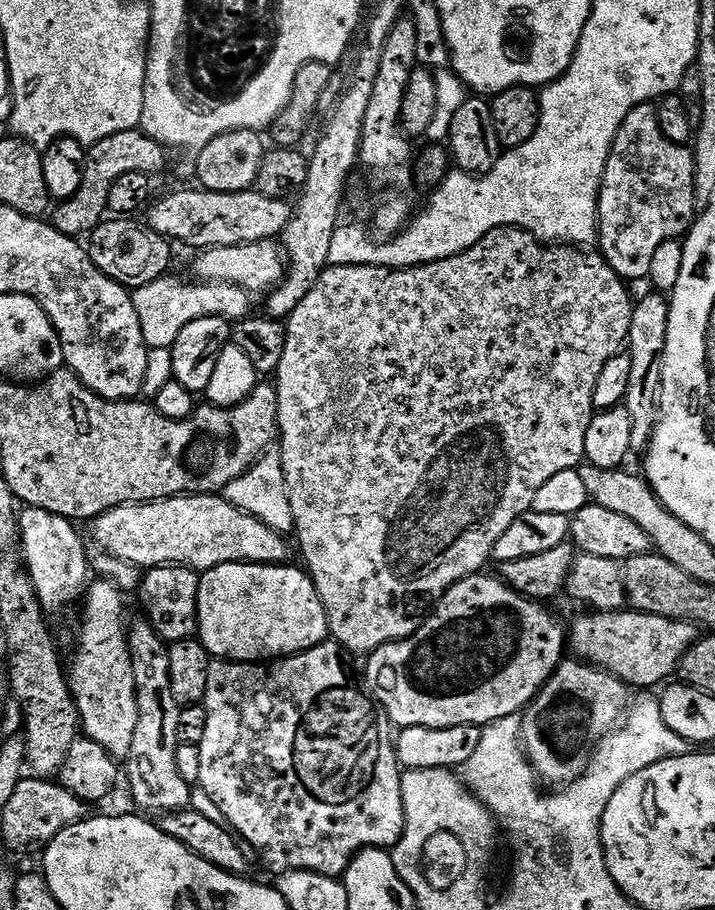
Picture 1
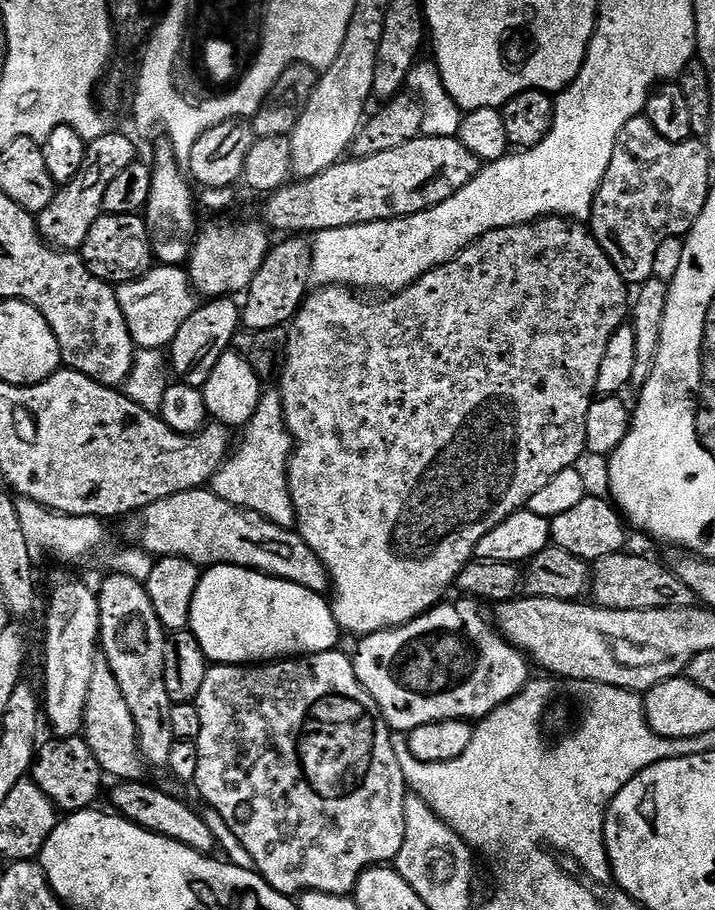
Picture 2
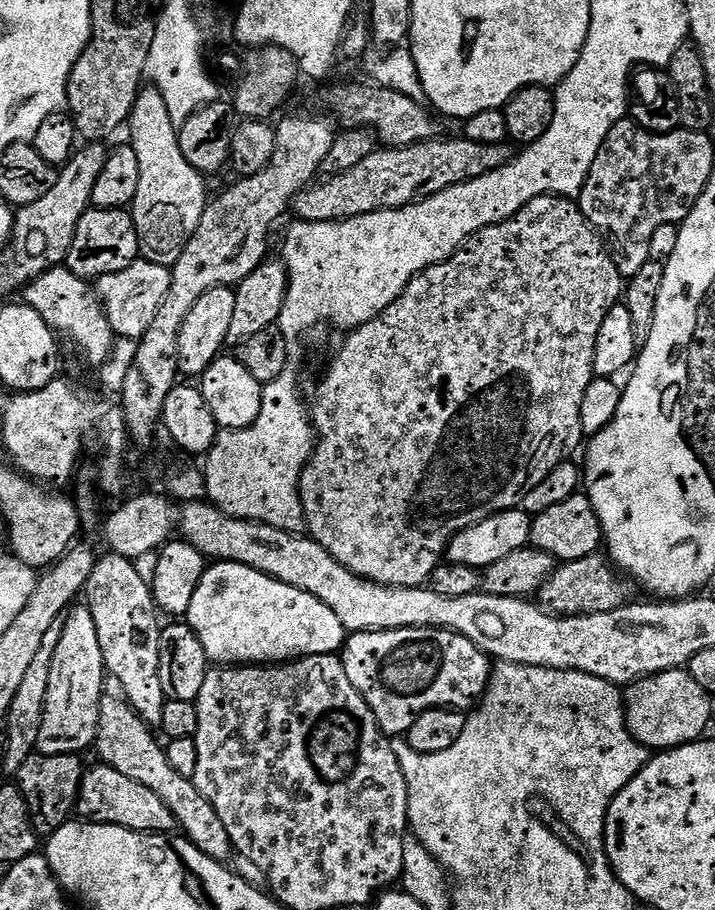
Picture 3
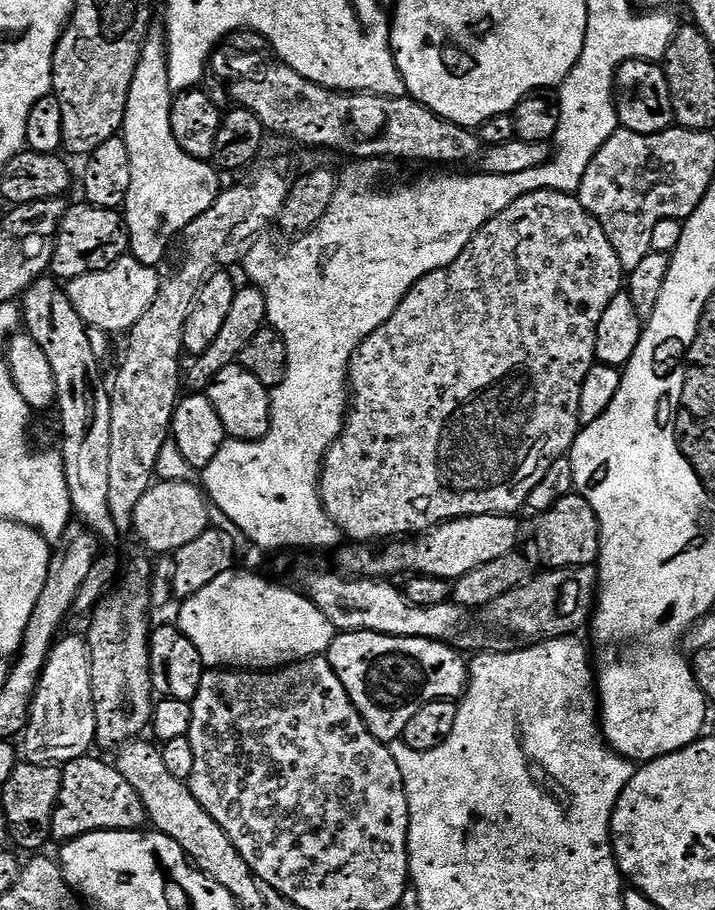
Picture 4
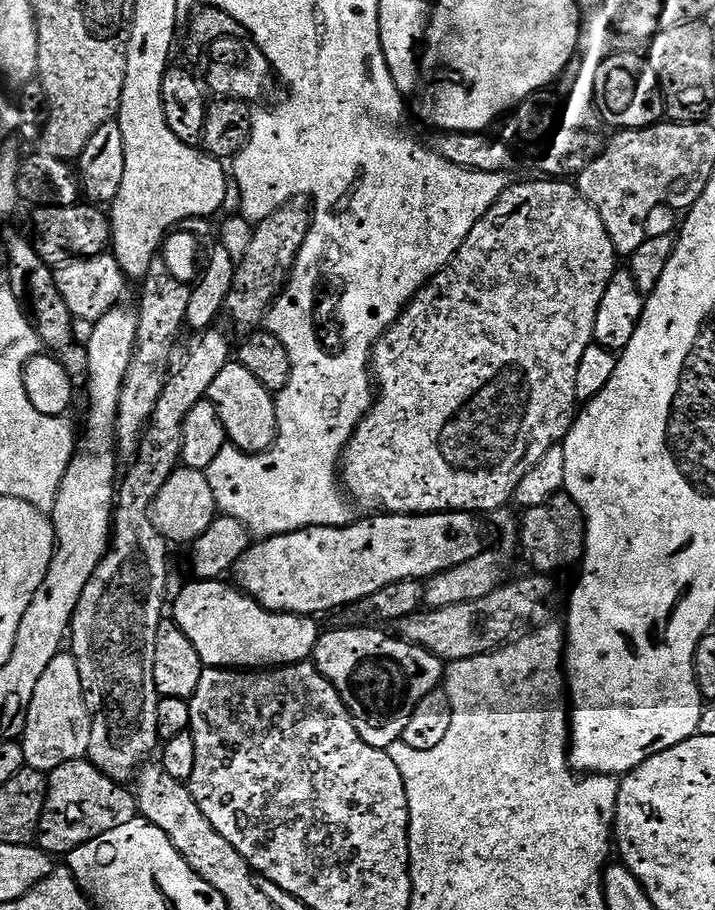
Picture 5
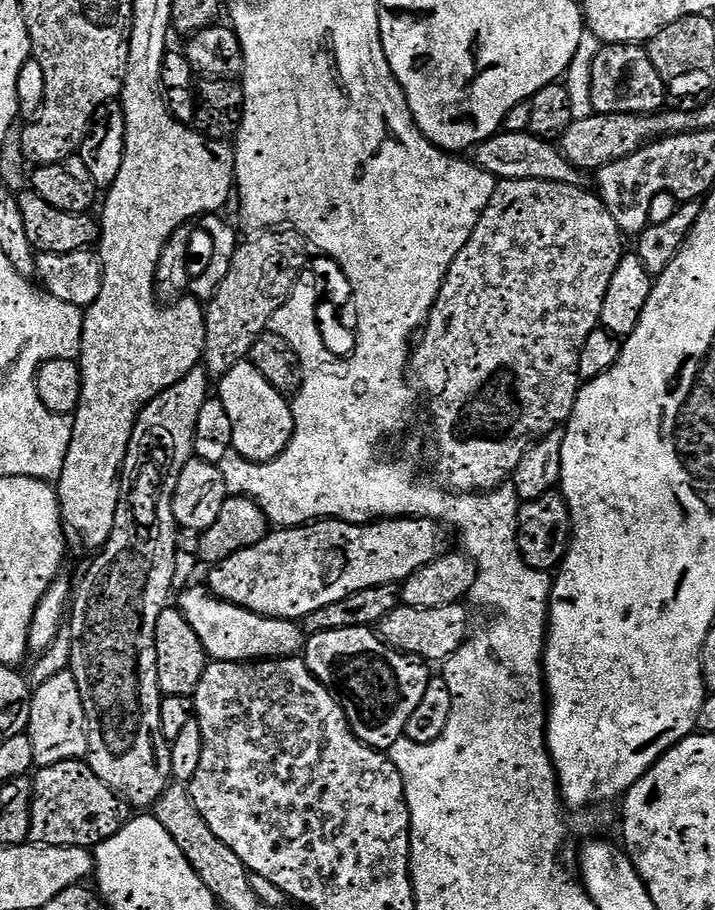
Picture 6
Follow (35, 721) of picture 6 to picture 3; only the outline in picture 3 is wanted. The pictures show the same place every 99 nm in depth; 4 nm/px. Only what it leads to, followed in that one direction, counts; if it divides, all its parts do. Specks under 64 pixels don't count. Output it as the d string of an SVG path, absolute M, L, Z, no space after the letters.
M87 606L75 608L65 615L65 629L50 662L49 689L46 690L38 745L39 751L46 754L80 754L83 748L91 749L96 742L100 700L106 695L106 669L102 646L98 646L94 614Z

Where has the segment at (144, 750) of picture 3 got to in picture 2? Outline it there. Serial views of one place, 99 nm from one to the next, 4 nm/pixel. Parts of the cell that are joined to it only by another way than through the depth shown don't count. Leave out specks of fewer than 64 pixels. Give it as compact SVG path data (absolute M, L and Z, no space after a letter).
M103 662L96 663L94 674L90 678L90 694L86 698L82 735L101 769L109 777L132 772L136 763L141 763L140 745L136 738L130 706L126 706L126 698L122 698L122 690L118 690L118 678L114 678L108 665Z

